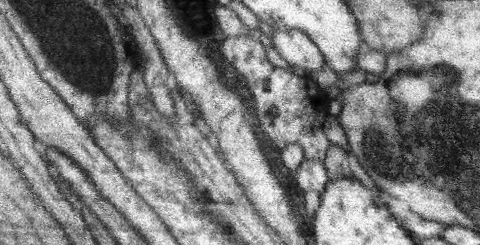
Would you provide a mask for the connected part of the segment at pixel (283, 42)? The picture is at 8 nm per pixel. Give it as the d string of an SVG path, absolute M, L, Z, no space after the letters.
M298 28L273 30L273 47L288 63L302 67L307 74L326 63L320 48Z

